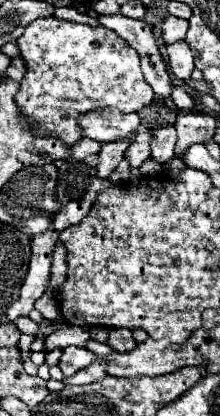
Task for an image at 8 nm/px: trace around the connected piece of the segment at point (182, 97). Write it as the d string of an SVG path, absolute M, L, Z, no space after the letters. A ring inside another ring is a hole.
M173 88L173 91L171 92L171 97L178 109L188 110L193 107L192 96L188 95L188 93L181 88Z

